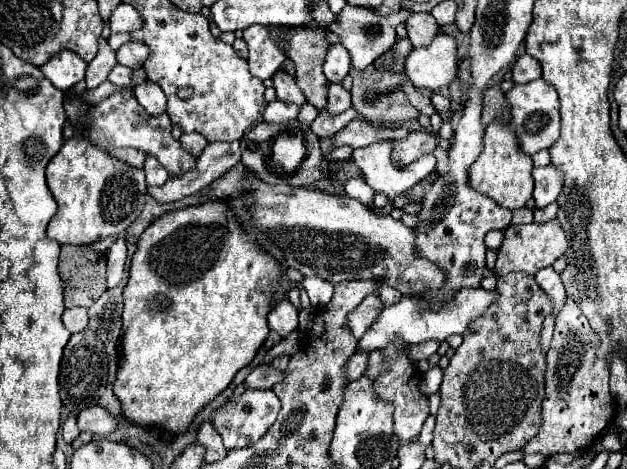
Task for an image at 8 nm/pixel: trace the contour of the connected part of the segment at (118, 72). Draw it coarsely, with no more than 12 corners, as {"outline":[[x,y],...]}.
{"outline":[[116,64],[108,80],[116,86],[132,86],[130,68]]}

